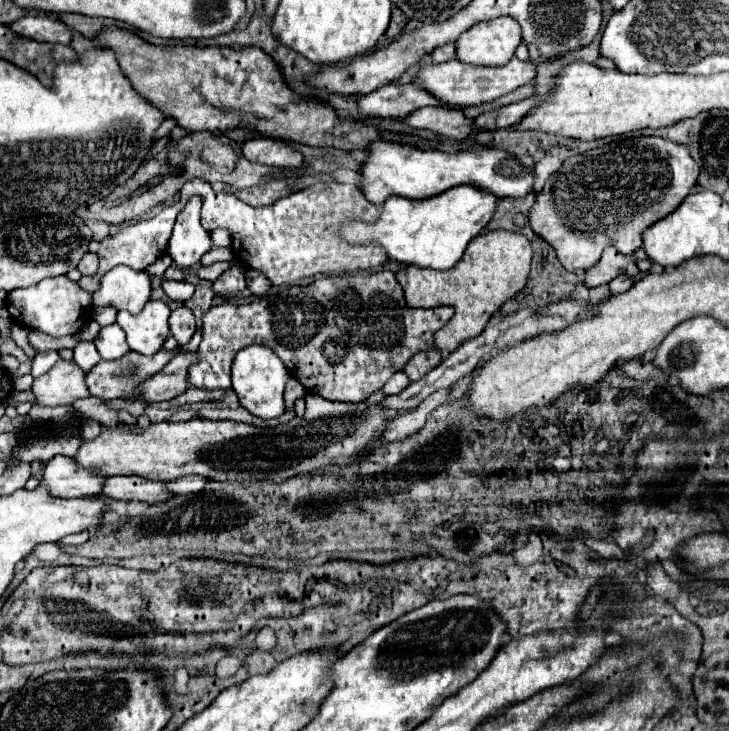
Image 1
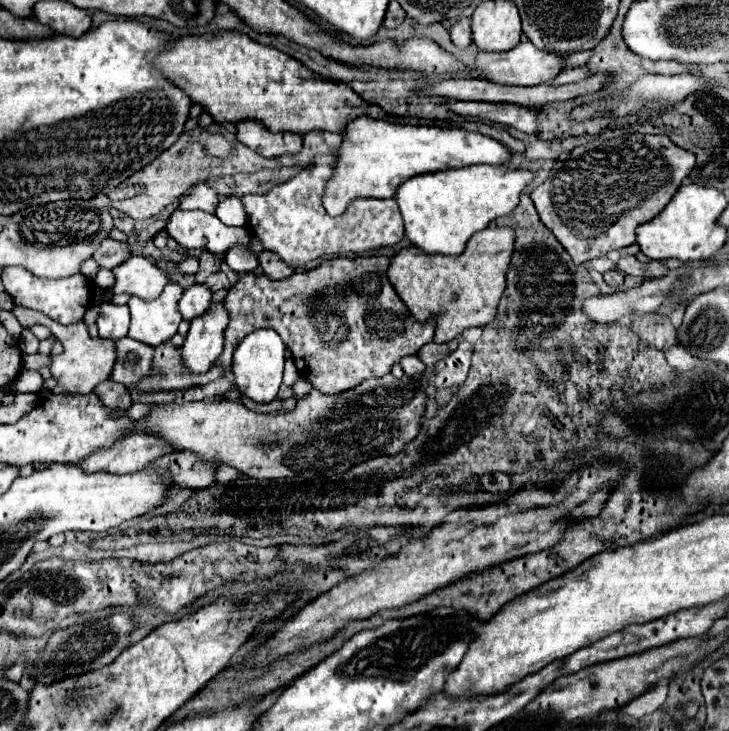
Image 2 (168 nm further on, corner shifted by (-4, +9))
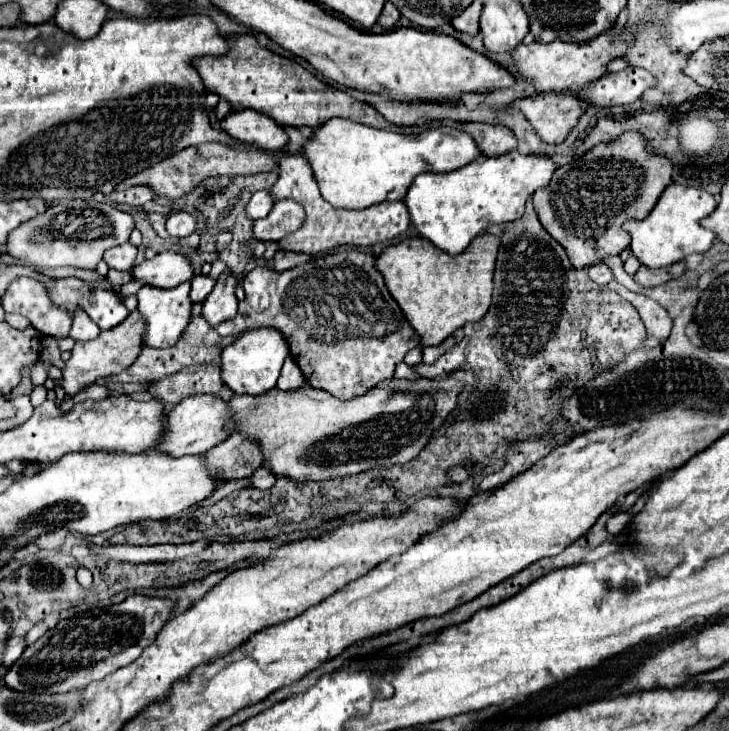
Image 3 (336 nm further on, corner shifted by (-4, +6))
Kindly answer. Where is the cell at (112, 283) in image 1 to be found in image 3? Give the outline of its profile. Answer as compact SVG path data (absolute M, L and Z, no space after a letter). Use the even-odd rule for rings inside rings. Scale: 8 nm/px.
M160 252L152 260L144 260L140 266L132 268L134 280L158 288L174 288L182 282L192 280L194 268L190 260L178 252Z

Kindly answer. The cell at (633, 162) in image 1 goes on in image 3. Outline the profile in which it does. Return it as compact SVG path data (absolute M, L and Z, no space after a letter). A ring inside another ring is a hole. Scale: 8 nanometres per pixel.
M626 132L616 142L598 144L572 164L560 166L548 188L534 192L534 208L544 230L566 250L572 266L586 268L630 246L622 222L650 214L670 182L672 164L666 158L648 154L640 134Z

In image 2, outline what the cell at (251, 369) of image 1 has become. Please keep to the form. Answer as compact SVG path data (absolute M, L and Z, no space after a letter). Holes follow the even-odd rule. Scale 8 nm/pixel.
M256 329L252 331L234 351L232 373L236 377L236 387L242 395L256 403L270 403L278 397L278 389L282 385L282 371L284 371L284 351L286 345L282 343L280 335L272 329Z

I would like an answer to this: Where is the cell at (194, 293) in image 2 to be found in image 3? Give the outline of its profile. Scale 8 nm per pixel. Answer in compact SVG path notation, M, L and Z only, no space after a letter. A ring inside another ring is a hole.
M202 274L196 276L196 278L192 280L192 290L190 290L192 302L204 302L206 296L212 292L214 282L216 282L216 280L212 280L210 276L202 276Z

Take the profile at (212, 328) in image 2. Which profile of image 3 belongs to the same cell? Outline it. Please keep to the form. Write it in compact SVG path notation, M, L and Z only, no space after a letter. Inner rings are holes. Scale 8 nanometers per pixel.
M230 270L226 274L222 272L220 278L216 280L216 286L204 300L204 308L202 308L202 314L208 318L210 326L218 326L220 322L236 316L238 310L238 298L234 296L236 284L238 278Z

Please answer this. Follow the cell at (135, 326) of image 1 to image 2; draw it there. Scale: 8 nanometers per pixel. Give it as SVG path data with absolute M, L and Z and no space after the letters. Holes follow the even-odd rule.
M168 283L160 297L154 301L142 301L130 297L130 331L128 337L138 339L146 345L158 347L176 335L180 325L180 313L176 311L176 303L182 297L182 287L178 283Z

